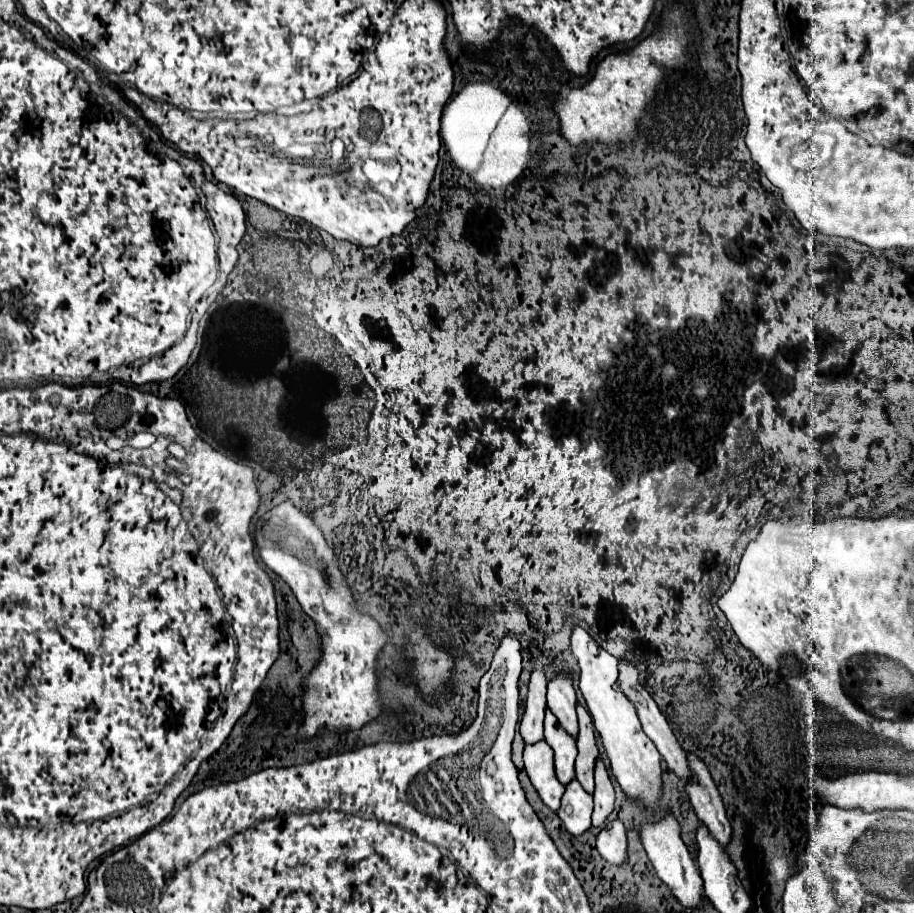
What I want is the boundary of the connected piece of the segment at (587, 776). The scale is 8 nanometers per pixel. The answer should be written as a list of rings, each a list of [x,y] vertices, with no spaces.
[[[578,705],[578,721],[580,721],[580,735],[578,735],[578,757],[576,757],[576,779],[580,781],[582,789],[590,795],[594,793],[594,765],[598,759],[598,747],[594,739],[594,723],[586,707]]]

